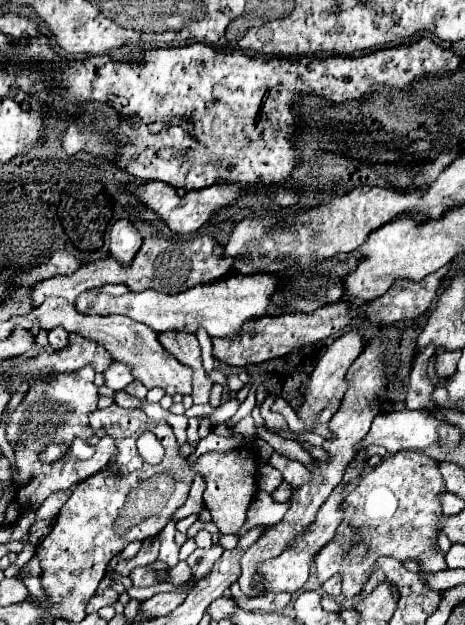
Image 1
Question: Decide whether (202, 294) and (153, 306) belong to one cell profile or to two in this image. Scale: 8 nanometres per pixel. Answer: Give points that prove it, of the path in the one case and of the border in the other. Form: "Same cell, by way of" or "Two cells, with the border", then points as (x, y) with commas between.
Same cell, by way of (177, 307)

